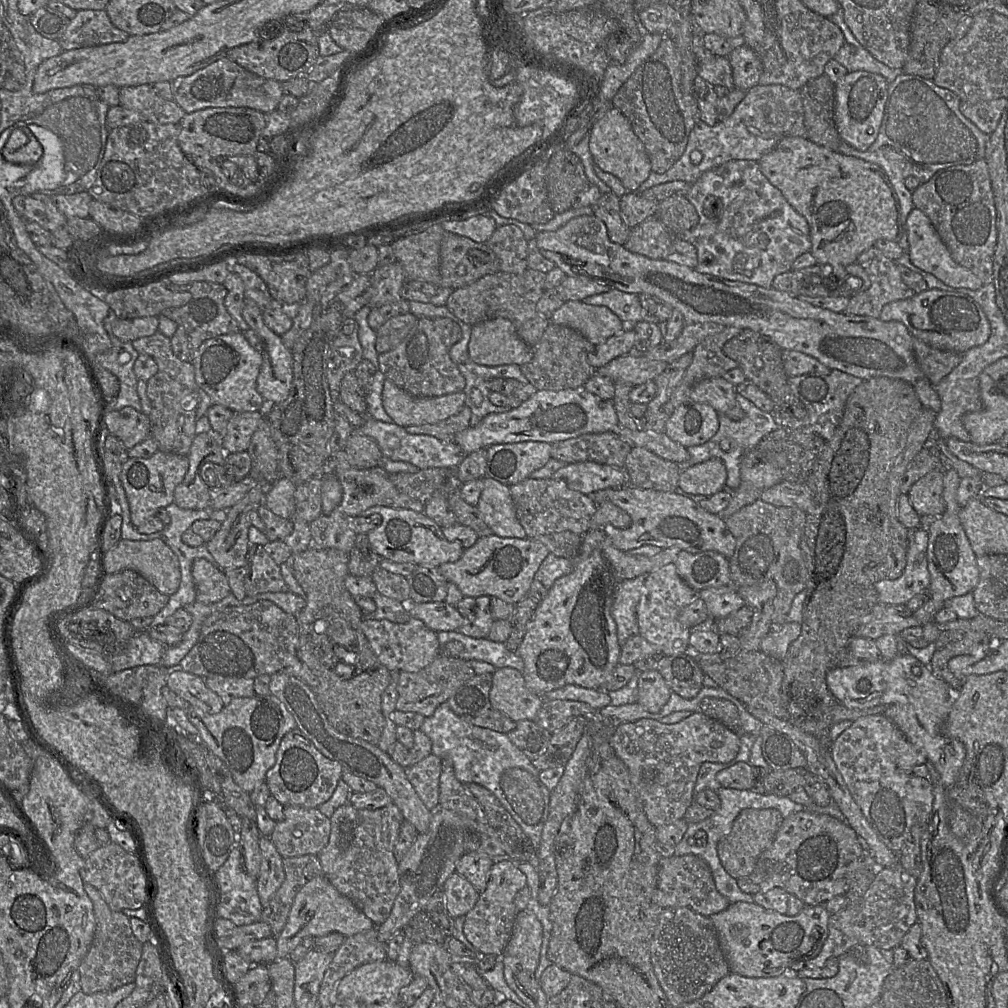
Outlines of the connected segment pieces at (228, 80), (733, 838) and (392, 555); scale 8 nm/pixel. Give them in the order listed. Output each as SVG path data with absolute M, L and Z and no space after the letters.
M226 56L189 76L177 77L171 81L173 99L186 112L210 107L248 107L270 112L284 95L281 82L258 76Z
M744 809L735 819L731 832L720 839L718 857L729 875L735 879L748 876L761 854L772 844L784 818L776 809Z
M373 506L362 512L361 516L380 515L381 524L367 535L372 549L381 558L393 562L414 563L421 566L439 567L441 564L455 562L465 550L459 541L449 541L442 528L424 512Z

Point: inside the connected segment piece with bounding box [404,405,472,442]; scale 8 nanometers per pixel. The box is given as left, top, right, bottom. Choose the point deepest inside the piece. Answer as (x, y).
(445, 431)

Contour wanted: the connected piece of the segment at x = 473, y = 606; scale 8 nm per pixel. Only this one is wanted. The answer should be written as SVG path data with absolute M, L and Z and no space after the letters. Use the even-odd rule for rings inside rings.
M488 595L475 597L464 596L455 605L459 613L464 618L464 624L458 629L458 631L472 638L487 638L491 625L494 622L494 618L491 614L490 602L491 596Z

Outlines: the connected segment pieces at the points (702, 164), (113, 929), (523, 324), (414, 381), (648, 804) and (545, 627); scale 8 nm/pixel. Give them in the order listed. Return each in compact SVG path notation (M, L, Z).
M779 84L756 85L746 91L745 98L723 121L709 126L699 120L693 127L683 155L664 173L651 171L635 192L671 181L693 184L704 172L732 160L758 161L787 136L805 137L804 108L800 90Z
M84 883L84 890L92 901L95 916L94 938L78 967L81 991L87 995L113 991L136 979L136 969L142 956L143 944L134 936L128 916L112 911L99 891Z
M529 268L523 274L502 271L488 274L472 284L455 289L445 306L458 319L470 326L490 319L506 318L513 323L518 336L528 346L533 347L550 323L550 319L540 314L536 307L545 291L546 274Z
M420 318L400 344L378 355L379 369L385 379L414 397L439 397L462 392L466 386L465 377L449 354L461 337L462 330L452 319Z
M692 713L686 719L670 725L648 718L615 724L610 744L628 769L631 784L640 798L648 821L657 828L684 818L686 810L694 802L694 787L701 765L705 762L732 761L739 752L740 738L720 722L701 713Z
M601 548L592 550L586 557L574 559L573 570L548 589L546 597L538 603L529 620L518 655L523 659L522 675L527 688L543 697L550 691L568 684L591 689L604 689L619 664L621 646L618 643L617 626L611 615L616 581Z

